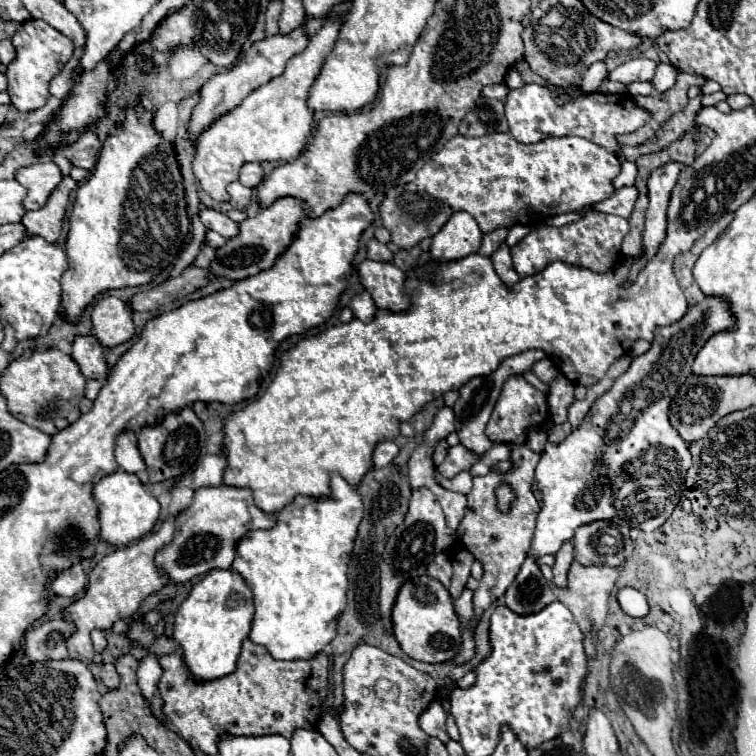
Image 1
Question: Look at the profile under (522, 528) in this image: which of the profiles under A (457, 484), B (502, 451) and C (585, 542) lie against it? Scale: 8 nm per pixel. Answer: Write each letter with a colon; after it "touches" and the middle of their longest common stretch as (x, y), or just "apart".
A: touches (471, 487)
B: touches (509, 450)
C: apart

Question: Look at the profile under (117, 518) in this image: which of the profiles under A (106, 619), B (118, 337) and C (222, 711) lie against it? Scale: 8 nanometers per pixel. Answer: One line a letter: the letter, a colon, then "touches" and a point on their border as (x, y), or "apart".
A: touches (138, 539)
B: apart
C: apart

